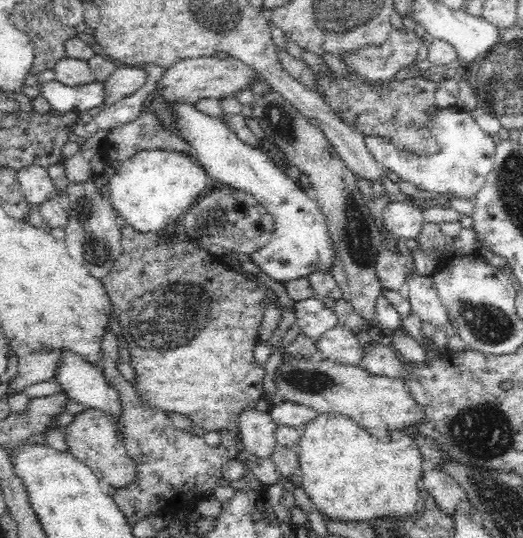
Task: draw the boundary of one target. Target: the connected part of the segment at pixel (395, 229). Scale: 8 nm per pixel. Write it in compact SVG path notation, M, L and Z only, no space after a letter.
M390 202L382 211L383 224L385 229L402 239L408 239L409 244L414 243L416 237L420 235L423 226L422 208L406 207L404 202Z

